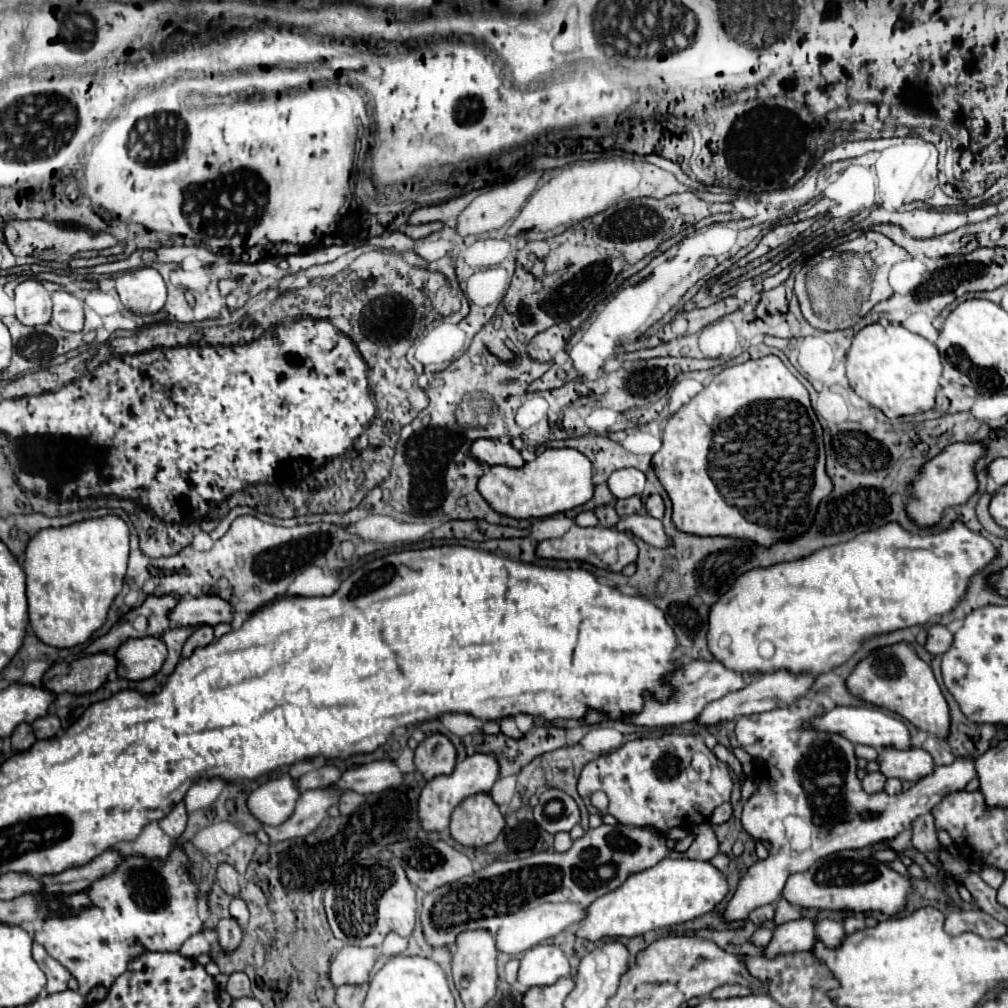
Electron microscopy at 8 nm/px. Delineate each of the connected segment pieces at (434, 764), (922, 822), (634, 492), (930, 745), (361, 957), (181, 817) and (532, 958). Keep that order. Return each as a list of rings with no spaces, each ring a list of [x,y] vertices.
[[[444,734],[426,736],[414,750],[414,764],[426,780],[450,774],[456,764],[456,750]]]
[[[932,814],[918,816],[918,818],[914,820],[912,828],[914,828],[914,836],[912,836],[912,846],[914,846],[914,848],[918,848],[918,850],[922,850],[922,852],[938,850],[938,848],[940,848]]]
[[[622,468],[618,472],[612,472],[608,478],[608,488],[616,498],[630,498],[640,496],[644,492],[646,476],[636,468]]]
[[[928,736],[928,738],[926,738],[926,742],[922,744],[922,748],[924,748],[926,752],[930,752],[930,754],[932,754],[932,758],[934,758],[934,764],[936,764],[936,766],[940,766],[940,764],[952,764],[952,762],[956,760],[956,756],[950,752],[948,742],[946,742],[946,740],[942,740],[942,738]]]
[[[344,946],[332,962],[330,980],[334,982],[334,986],[368,982],[376,958],[378,958],[376,948]]]
[[[180,802],[180,804],[176,804],[176,806],[172,808],[170,814],[164,816],[158,824],[160,824],[160,828],[162,828],[168,836],[178,838],[178,836],[184,832],[184,828],[186,828],[186,820],[188,820],[186,808],[184,808],[184,802]]]
[[[540,944],[530,948],[522,956],[518,980],[524,986],[546,986],[554,984],[558,978],[570,976],[570,964],[566,954],[552,944]]]

